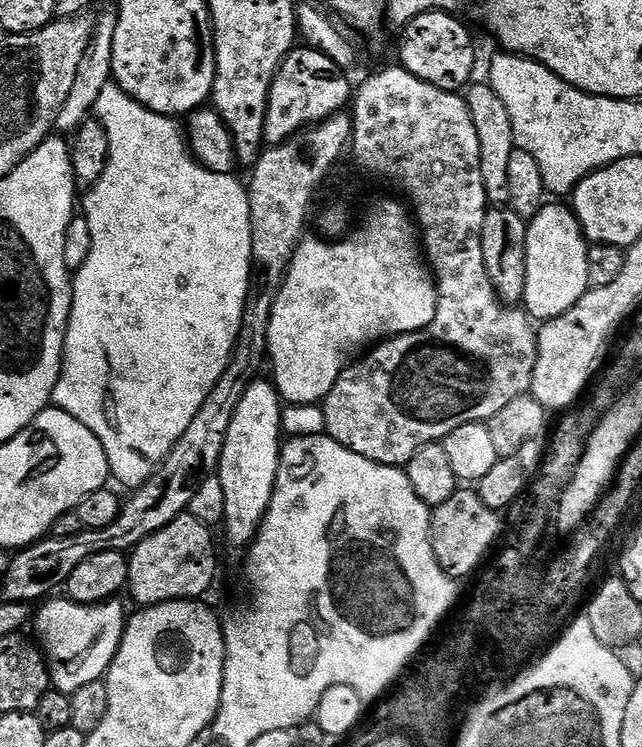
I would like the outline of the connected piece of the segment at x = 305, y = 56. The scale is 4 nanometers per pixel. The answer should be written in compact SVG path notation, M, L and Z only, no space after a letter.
M307 46L293 48L280 63L278 74L270 86L264 127L265 145L286 142L297 132L345 111L353 99L354 84L344 76L347 76L345 69L339 68L326 54Z

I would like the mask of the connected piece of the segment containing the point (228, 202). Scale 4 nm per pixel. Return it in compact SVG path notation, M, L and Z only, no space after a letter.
M114 82L102 86L98 102L94 109L95 119L102 122L106 138L110 142L110 158L106 170L92 188L87 190L82 200L82 215L90 226L90 258L81 268L75 269L72 282L72 309L68 319L68 329L64 335L64 361L58 382L54 386L52 404L66 410L86 430L93 432L102 442L104 457L108 459L109 473L128 490L141 488L156 473L161 462L170 454L170 450L186 434L186 426L194 422L194 414L202 410L202 402L214 390L222 370L234 354L238 342L238 330L242 326L242 310L246 310L246 294L252 281L252 231L250 230L250 202L248 189L236 181L235 175L214 174L201 166L192 149L188 146L186 132L175 119L150 111L134 98L130 98Z

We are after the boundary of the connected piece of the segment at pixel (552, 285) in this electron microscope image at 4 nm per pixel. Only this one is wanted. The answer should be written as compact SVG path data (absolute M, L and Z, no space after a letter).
M548 202L540 209L533 220L528 221L528 237L526 238L526 294L522 307L533 321L543 322L553 320L570 306L577 304L588 293L589 267L586 262L588 257L589 241L584 239L584 231L578 222L575 212L564 202Z

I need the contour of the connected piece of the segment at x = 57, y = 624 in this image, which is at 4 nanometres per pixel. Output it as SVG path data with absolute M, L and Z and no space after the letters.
M67 598L49 599L37 609L32 624L36 642L48 663L49 683L57 691L72 695L90 682L101 679L117 654L127 613L121 601L76 604Z

